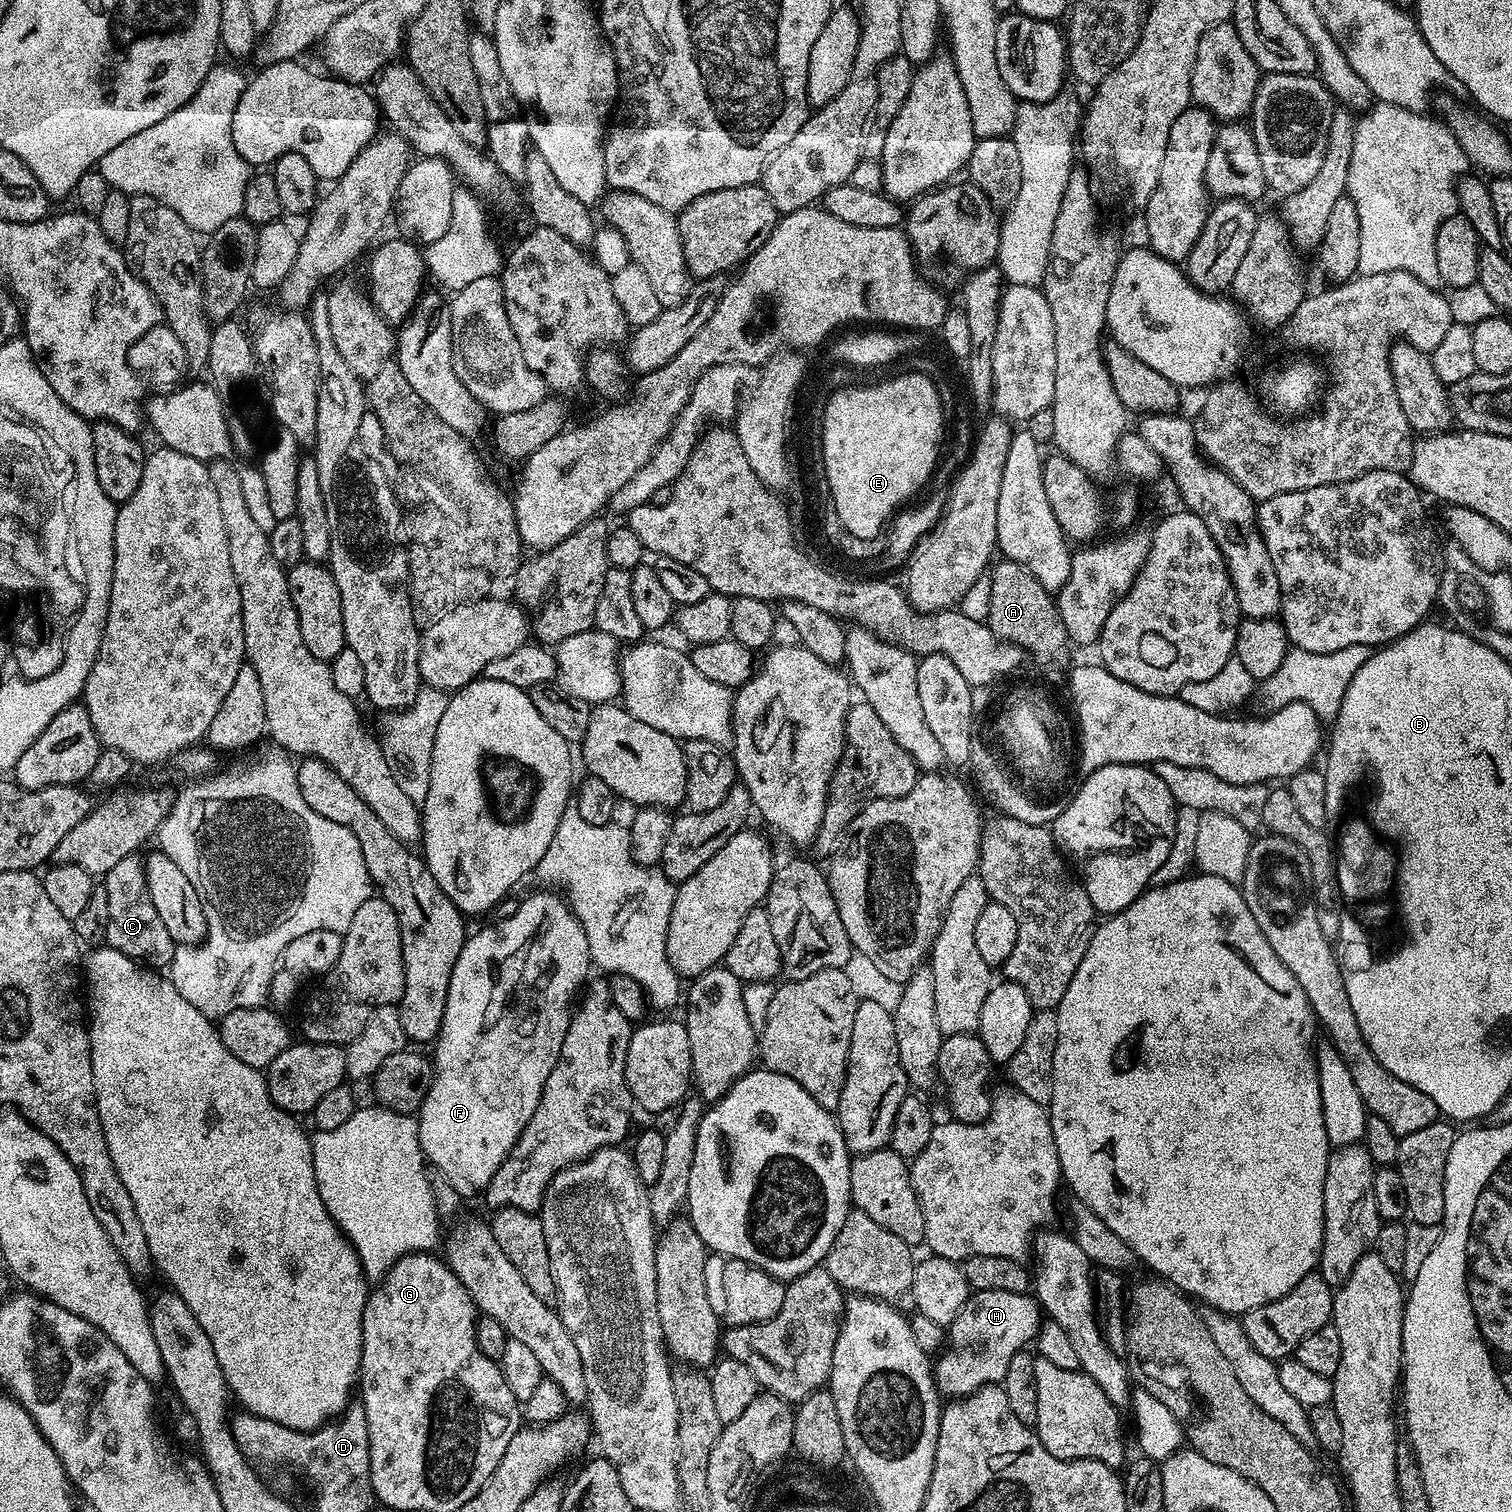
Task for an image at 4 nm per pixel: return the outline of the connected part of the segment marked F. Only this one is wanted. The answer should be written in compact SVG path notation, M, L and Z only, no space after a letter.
M552 890L540 891L544 892L536 892L533 896L528 897L525 895L521 899L518 911L510 918L496 920L489 928L484 928L481 932L474 933L473 936L471 933L465 939L462 950L458 954L458 962L454 962L454 974L450 974L450 990L446 994L446 1014L442 1014L442 1026L434 1041L436 1056L431 1057L432 1084L428 1088L427 1094L424 1095L418 1113L418 1138L424 1151L425 1161L431 1167L442 1170L442 1174L446 1174L450 1186L454 1186L454 1190L458 1190L461 1198L479 1197L483 1193L484 1189L488 1187L490 1178L494 1178L494 1174L498 1174L498 1166L502 1166L502 1162L518 1142L526 1122L530 1122L530 1118L534 1118L534 1110L538 1110L538 1102L542 1098L546 1078L550 1078L550 1070L554 1070L554 1066L562 1054L562 1042L566 1042L566 1030L572 1021L574 1001L589 979L590 957L582 924L578 922L578 918L568 907L568 902L563 895Z

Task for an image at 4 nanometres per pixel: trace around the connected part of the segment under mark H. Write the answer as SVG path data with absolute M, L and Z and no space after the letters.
M982 1290L972 1292L968 1301L958 1310L951 1324L946 1328L946 1343L934 1360L936 1390L941 1397L959 1398L976 1391L983 1384L1000 1384L1006 1374L1006 1366L1010 1366L1010 1358L1014 1354L1025 1351L1040 1333L1042 1309L1035 1295L1023 1292L1010 1294L1010 1290Z

